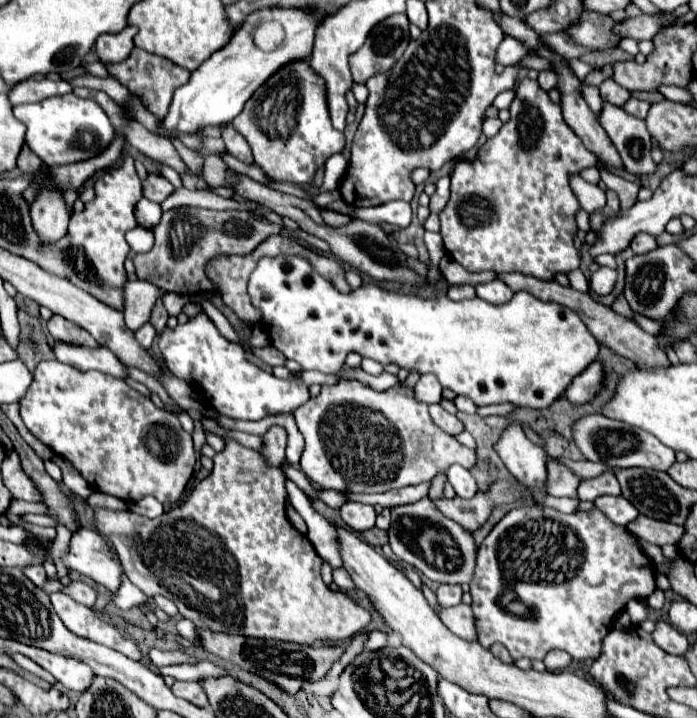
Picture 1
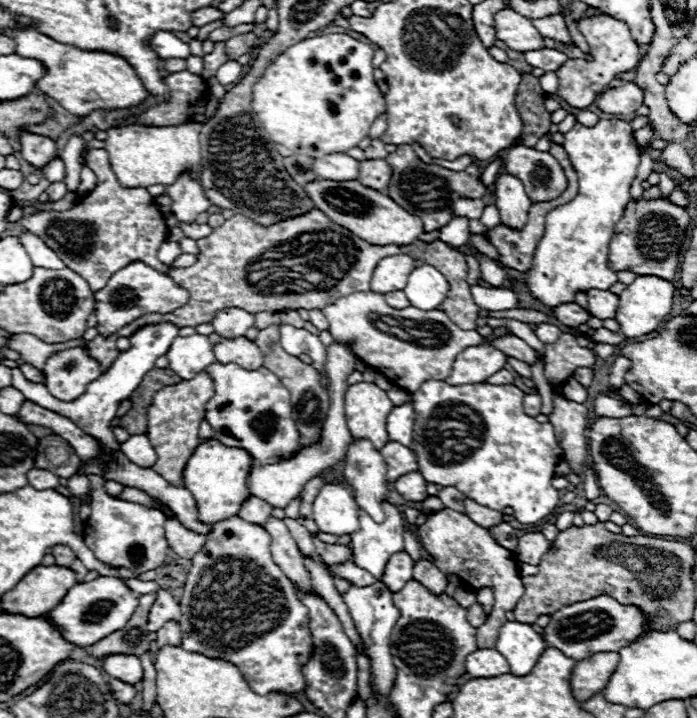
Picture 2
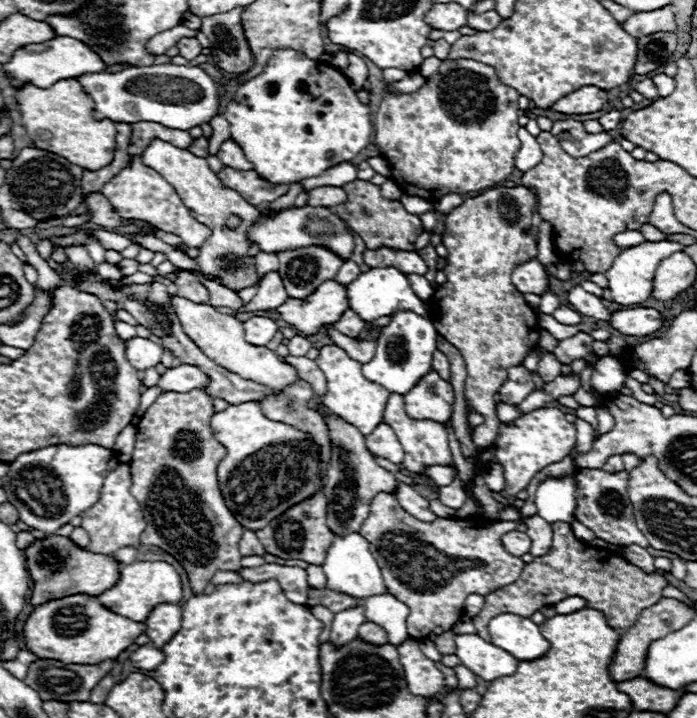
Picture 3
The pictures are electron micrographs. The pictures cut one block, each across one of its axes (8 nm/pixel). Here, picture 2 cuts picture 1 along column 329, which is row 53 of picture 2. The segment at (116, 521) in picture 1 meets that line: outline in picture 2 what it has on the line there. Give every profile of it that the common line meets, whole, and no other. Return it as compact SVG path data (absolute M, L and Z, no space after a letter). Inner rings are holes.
M600 14L596 18L582 18L578 22L578 30L584 34L586 44L590 46L590 56L592 60L566 60L564 66L556 70L558 76L558 92L556 96L562 98L566 104L572 108L586 108L590 106L600 92L604 92L604 86L610 84L618 74L634 70L642 58L638 44L630 36L630 28L622 22L616 20L608 14Z

